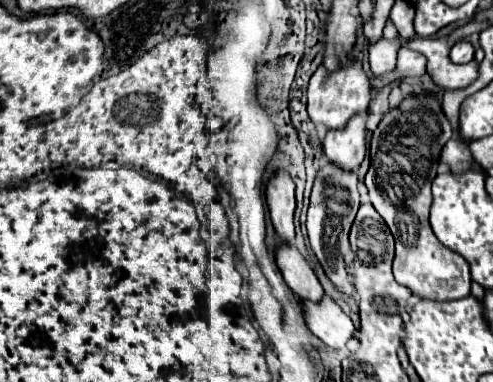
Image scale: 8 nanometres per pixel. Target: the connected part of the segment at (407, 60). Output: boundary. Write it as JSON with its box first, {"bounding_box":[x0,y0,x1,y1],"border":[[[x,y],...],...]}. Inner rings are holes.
{"bounding_box":[371,47,425,91],"border":[[[401,47],[395,69],[385,75],[375,75],[371,79],[371,87],[373,87],[373,91],[379,91],[393,81],[403,81],[403,79],[421,77],[421,75],[425,75],[425,55],[421,55],[409,47]]]}

